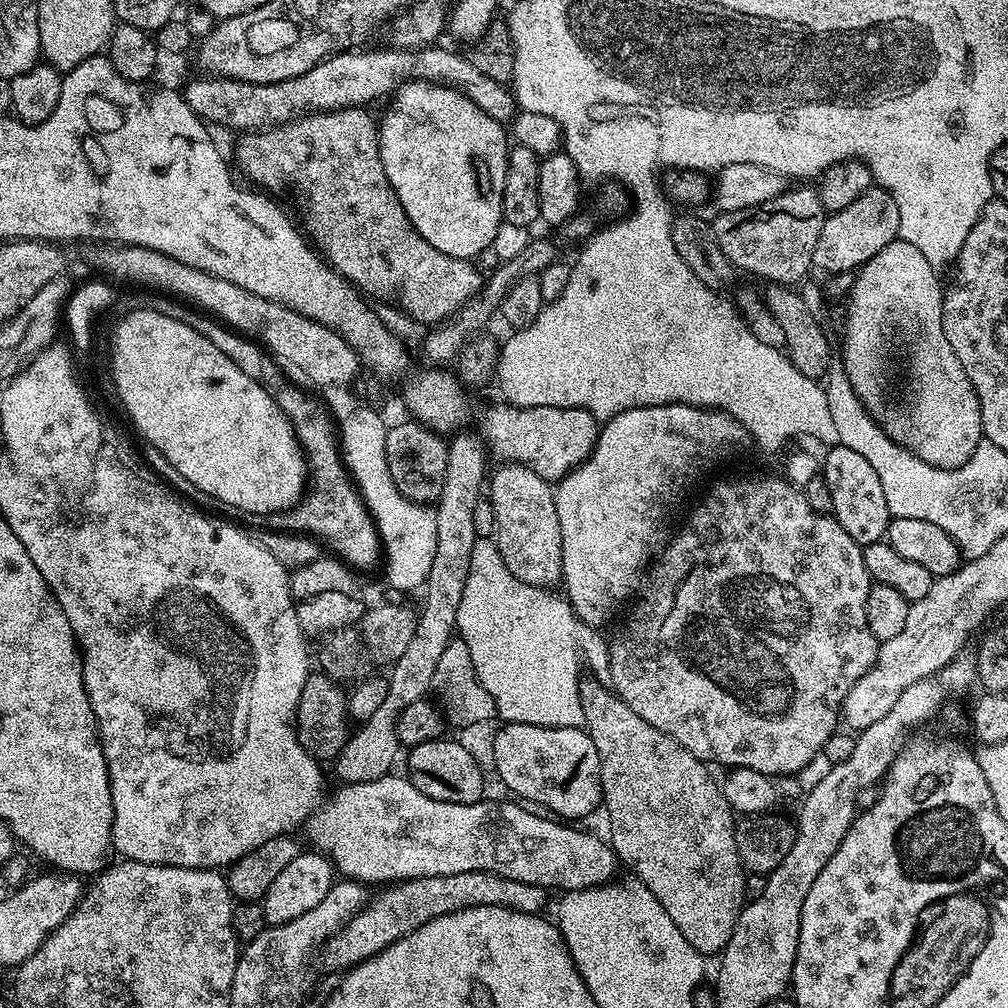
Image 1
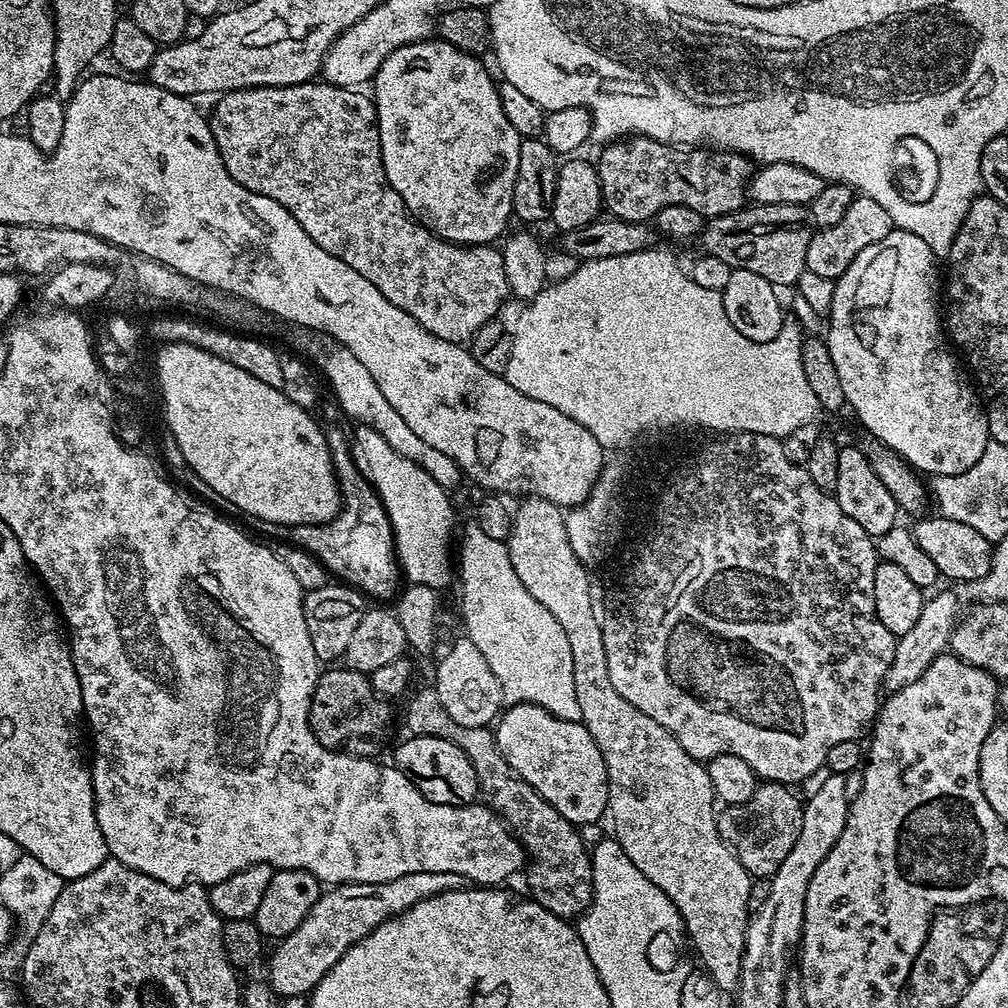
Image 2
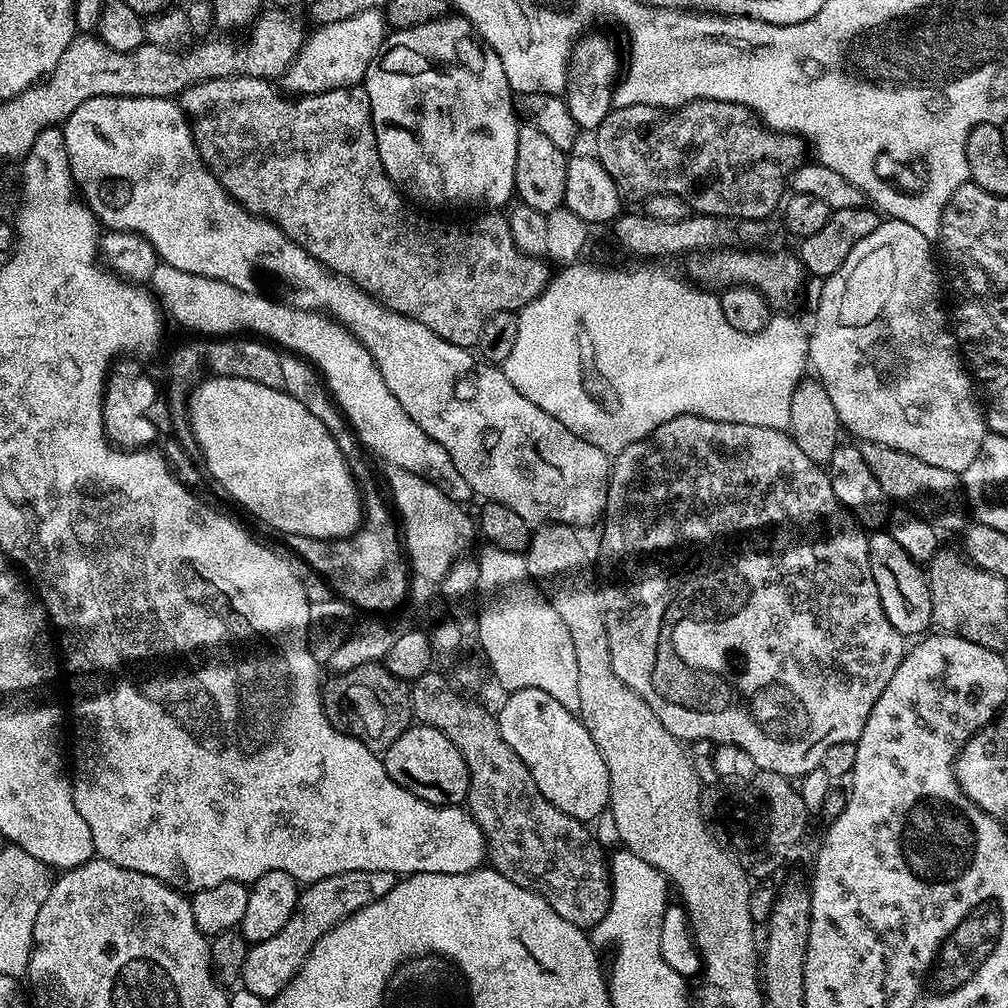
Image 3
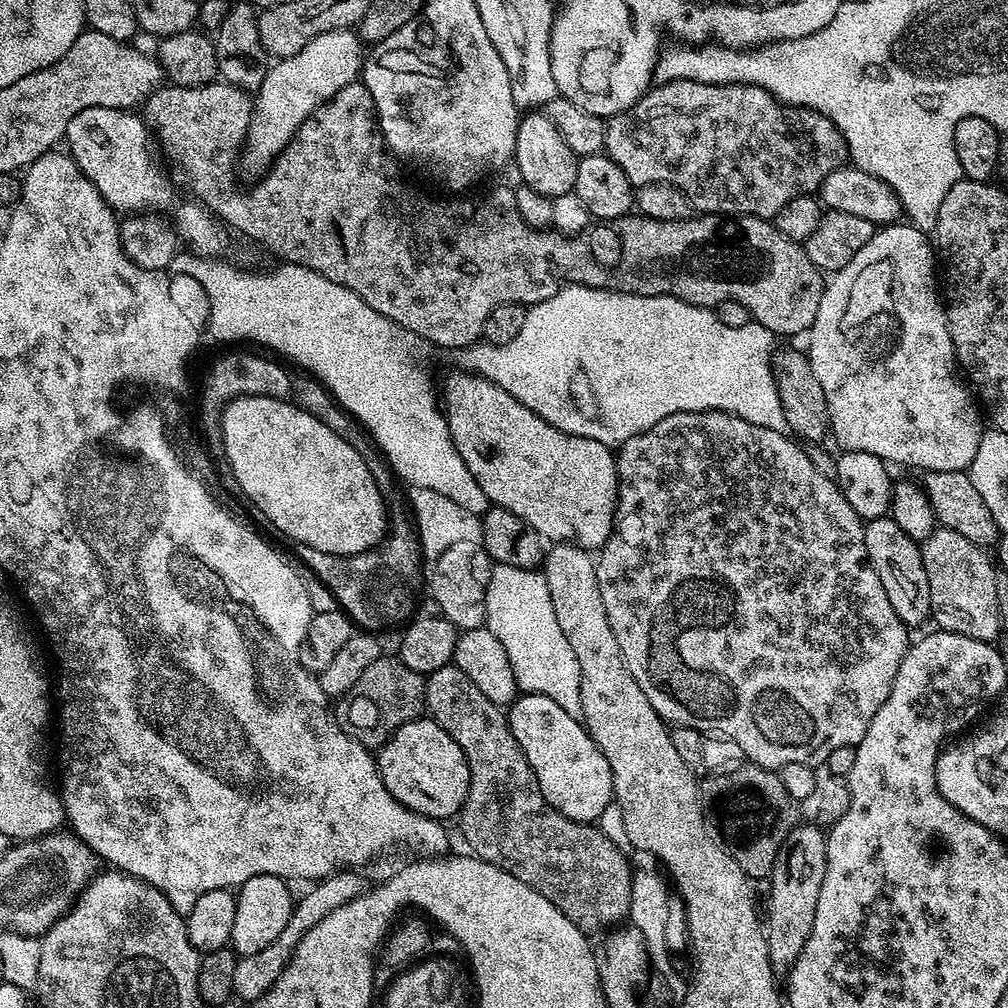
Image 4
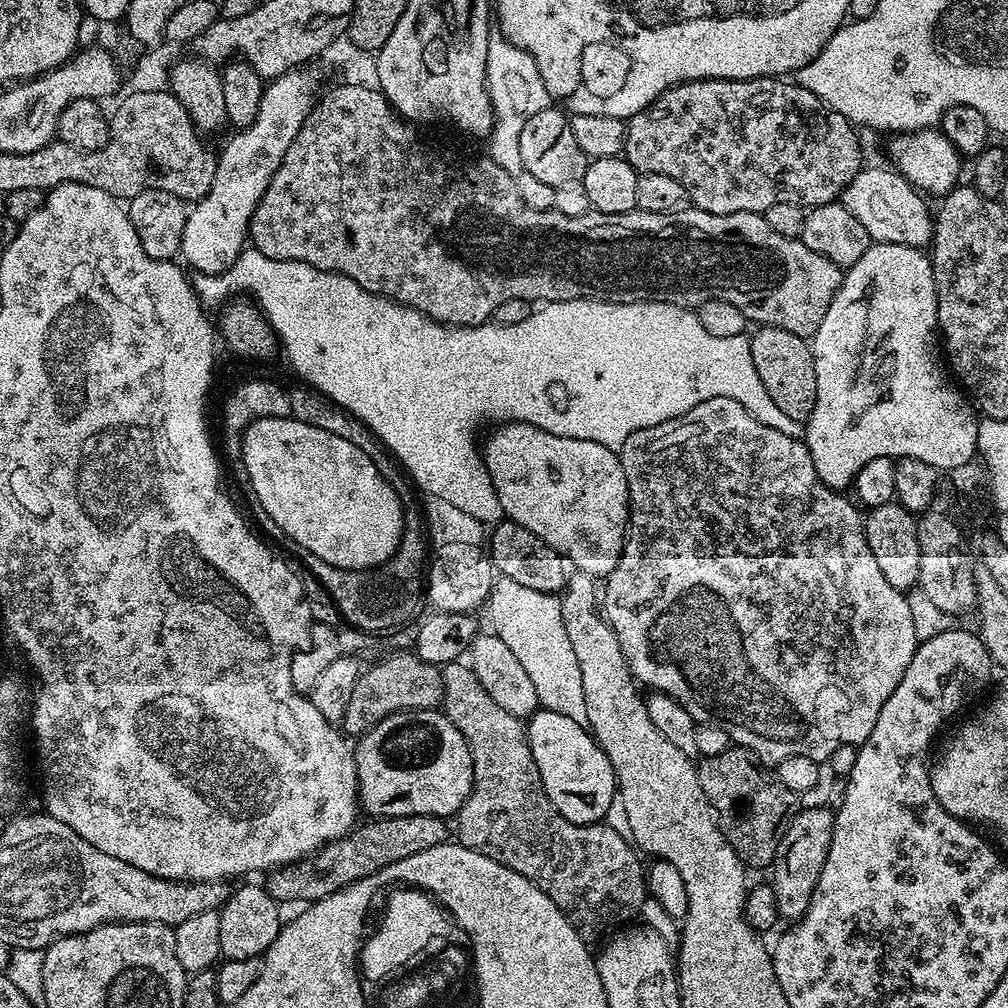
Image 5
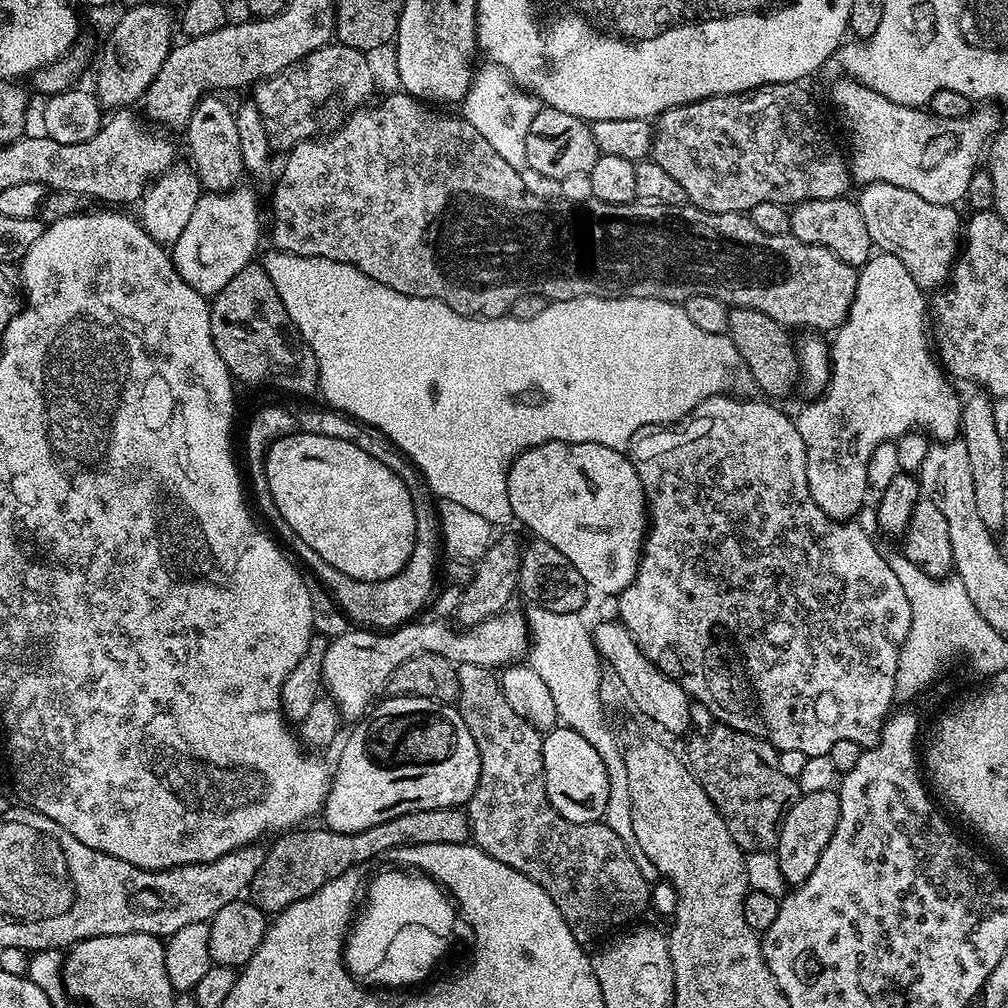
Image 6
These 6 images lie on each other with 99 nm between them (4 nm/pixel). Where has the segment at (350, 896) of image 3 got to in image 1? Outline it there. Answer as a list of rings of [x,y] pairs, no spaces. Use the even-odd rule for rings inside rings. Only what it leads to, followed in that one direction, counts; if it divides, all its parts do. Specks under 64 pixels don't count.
[[[467,872],[449,876],[427,876],[417,880],[401,880],[377,892],[380,893],[377,896],[375,893],[356,915],[350,917],[342,925],[336,935],[328,937],[328,943],[323,949],[322,956],[324,955],[324,960],[330,967],[340,968],[339,970],[355,968],[357,964],[378,954],[398,938],[418,930],[418,926],[426,926],[426,922],[430,922],[442,914],[450,914],[470,906],[506,906],[510,910],[519,912],[539,913],[540,907],[544,904],[544,896],[546,896],[545,889],[530,886],[526,882],[514,882],[514,878],[506,878],[493,872]]]

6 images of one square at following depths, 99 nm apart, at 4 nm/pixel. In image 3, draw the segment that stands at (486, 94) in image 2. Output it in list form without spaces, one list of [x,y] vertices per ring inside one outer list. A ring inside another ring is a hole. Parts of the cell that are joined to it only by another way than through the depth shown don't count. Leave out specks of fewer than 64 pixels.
[[[449,14],[440,20],[431,20],[425,24],[419,24],[413,28],[398,28],[389,31],[384,38],[384,44],[380,47],[380,54],[372,61],[372,64],[366,70],[362,86],[366,90],[366,94],[370,98],[370,110],[372,111],[372,121],[374,122],[374,130],[376,131],[376,145],[378,146],[378,154],[382,158],[382,166],[386,170],[386,174],[400,189],[401,193],[413,196],[416,200],[429,200],[436,208],[480,208],[476,210],[500,210],[503,209],[503,204],[507,205],[509,201],[513,199],[516,191],[516,179],[514,178],[514,166],[516,165],[516,159],[518,158],[518,134],[522,127],[521,121],[518,119],[518,113],[514,103],[514,93],[510,85],[508,85],[508,79],[506,78],[506,70],[502,70],[502,58],[498,58],[498,54],[495,52],[489,44],[485,44],[482,37],[476,33],[476,28],[465,16],[459,14]]]

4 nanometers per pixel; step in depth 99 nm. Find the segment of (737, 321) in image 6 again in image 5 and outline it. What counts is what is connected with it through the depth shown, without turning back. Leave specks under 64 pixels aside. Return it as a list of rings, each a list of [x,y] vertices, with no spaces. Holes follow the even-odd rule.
[[[760,326],[755,331],[750,336],[750,358],[754,358],[754,370],[758,370],[758,378],[762,378],[766,394],[770,394],[774,406],[778,406],[782,414],[801,422],[807,421],[818,398],[818,378],[814,374],[811,343],[803,336],[790,334],[790,330],[774,326]]]

